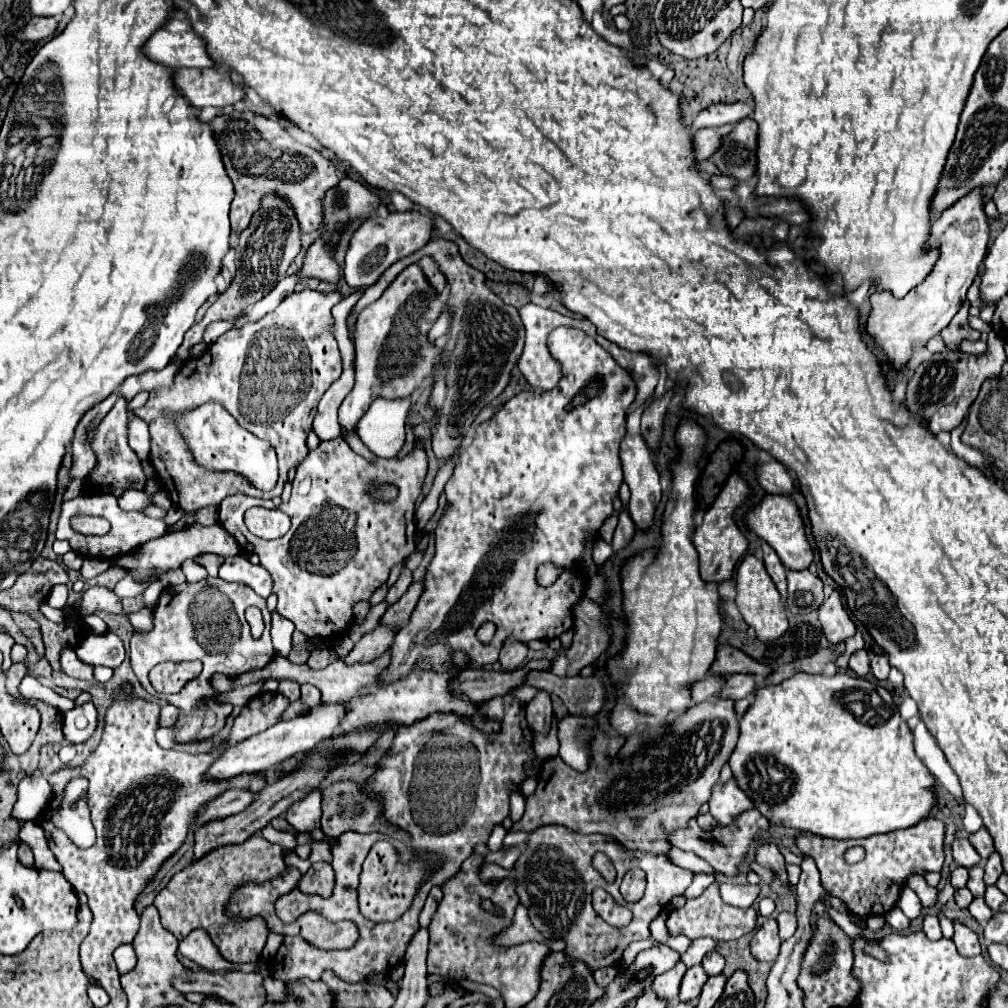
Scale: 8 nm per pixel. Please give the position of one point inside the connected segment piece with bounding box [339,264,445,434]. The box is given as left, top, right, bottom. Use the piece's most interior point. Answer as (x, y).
(392, 354)

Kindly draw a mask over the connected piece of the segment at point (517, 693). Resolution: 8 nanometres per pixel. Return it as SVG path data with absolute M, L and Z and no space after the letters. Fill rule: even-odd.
M525 684L513 690L511 694L518 698L521 702L527 704L534 698L537 692L538 692L537 688Z

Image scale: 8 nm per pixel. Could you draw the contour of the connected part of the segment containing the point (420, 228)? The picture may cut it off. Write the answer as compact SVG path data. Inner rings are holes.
M419 210L411 212L391 212L389 216L371 216L365 220L355 234L351 236L347 256L345 256L345 280L353 290L369 288L379 280L379 276L397 260L417 252L423 248L431 238L433 222L427 214L421 214Z

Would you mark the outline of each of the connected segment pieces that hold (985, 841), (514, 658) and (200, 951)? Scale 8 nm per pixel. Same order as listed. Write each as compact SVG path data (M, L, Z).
M981 828L981 830L975 832L975 834L971 834L969 840L971 840L971 844L975 846L975 850L981 854L981 858L985 858L985 860L995 852L993 838L991 838L991 834L989 834L985 828Z
M507 638L503 644L503 650L499 654L499 662L505 670L515 670L515 668L523 666L527 654L529 654L527 644L523 644L521 640L515 640L515 638Z
M195 928L181 944L178 945L178 952L183 956L187 956L189 960L197 962L203 970L209 972L225 972L225 971L242 971L245 973L258 971L266 978L271 975L268 964L258 962L247 964L233 964L223 960L223 956L219 956L219 950L215 948L215 944L211 942L209 934L203 928Z

